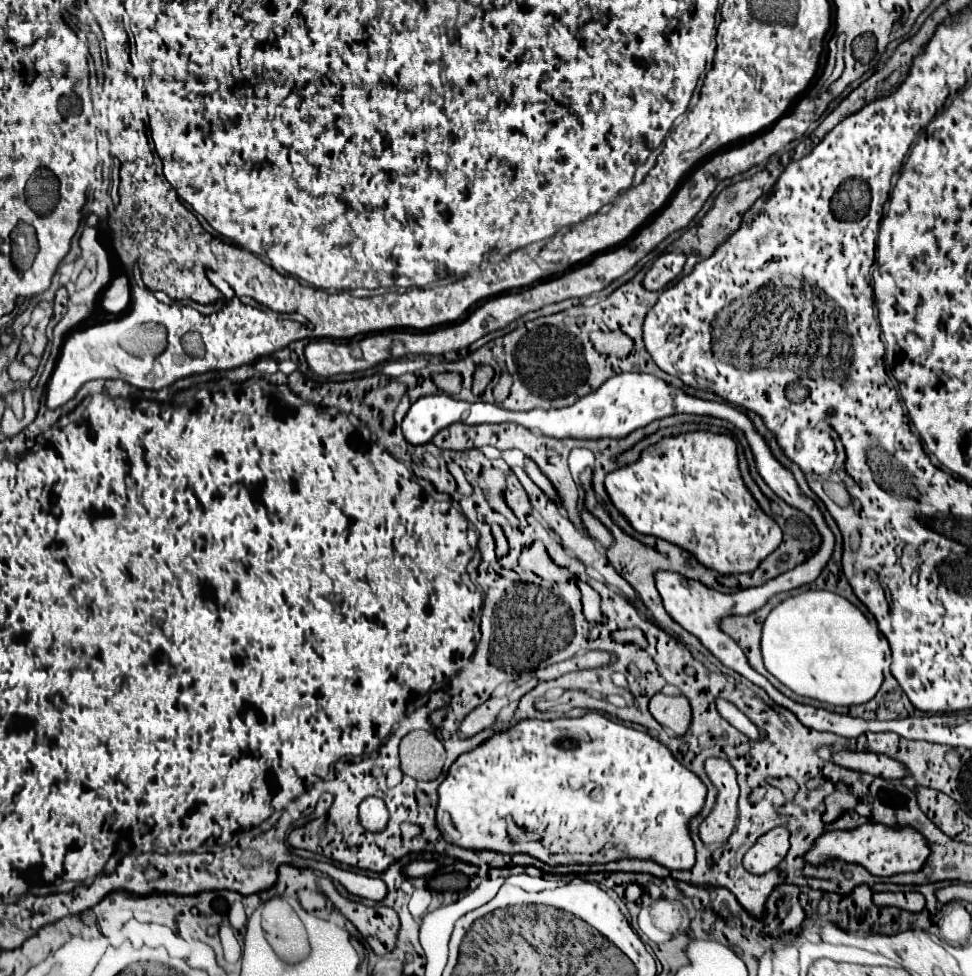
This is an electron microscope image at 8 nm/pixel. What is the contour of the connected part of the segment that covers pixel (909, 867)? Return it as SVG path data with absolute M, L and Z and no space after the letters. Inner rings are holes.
M861 825L853 831L833 831L821 835L815 845L809 849L805 859L809 863L823 863L829 859L841 859L847 863L859 863L869 869L873 875L895 875L919 871L929 855L929 847L925 839L911 827L903 829L887 829L883 825Z

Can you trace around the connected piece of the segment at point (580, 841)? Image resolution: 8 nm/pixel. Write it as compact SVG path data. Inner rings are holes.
M591 711L579 719L525 719L507 733L463 753L439 787L437 825L449 843L467 849L527 853L547 865L591 865L637 857L653 859L669 869L691 869L695 847L687 823L701 811L705 793L703 781L679 765L663 743Z

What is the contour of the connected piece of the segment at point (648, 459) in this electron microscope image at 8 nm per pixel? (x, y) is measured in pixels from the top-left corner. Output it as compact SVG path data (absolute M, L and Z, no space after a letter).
M697 431L663 439L661 443L645 449L637 463L609 473L605 477L605 489L613 505L639 533L655 535L675 543L689 551L699 563L723 575L755 571L759 563L779 547L783 537L779 525L761 511L757 501L743 485L737 465L737 447L735 441L727 435Z

